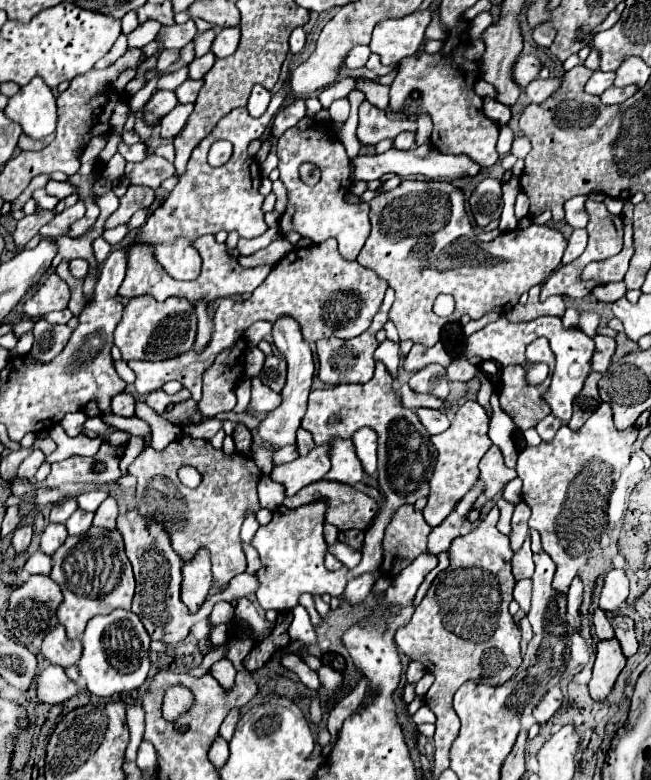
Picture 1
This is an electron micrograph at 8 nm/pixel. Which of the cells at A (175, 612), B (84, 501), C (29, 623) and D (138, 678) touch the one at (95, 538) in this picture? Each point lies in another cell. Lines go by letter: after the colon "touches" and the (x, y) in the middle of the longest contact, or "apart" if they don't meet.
A: touches (130, 564)
B: apart
C: touches (62, 596)
D: touches (102, 615)

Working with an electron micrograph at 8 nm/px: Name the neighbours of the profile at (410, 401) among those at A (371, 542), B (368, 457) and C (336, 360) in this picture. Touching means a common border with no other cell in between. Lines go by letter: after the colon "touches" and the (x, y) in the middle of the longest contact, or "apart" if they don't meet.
A: touches (400, 401)
B: apart
C: apart

